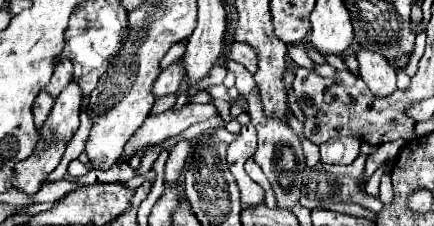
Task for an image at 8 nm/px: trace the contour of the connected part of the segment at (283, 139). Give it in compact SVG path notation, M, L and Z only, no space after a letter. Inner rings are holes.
M228 16L226 18L226 36L224 36L224 50L222 50L222 62L224 66L234 72L236 76L236 88L240 94L246 96L248 100L248 114L250 114L250 120L252 124L256 126L258 130L258 150L254 154L254 160L256 164L264 170L274 194L276 194L276 208L284 208L284 210L292 210L294 204L300 202L300 186L302 186L302 172L306 168L304 164L304 154L302 154L302 148L300 148L300 140L298 136L294 134L294 130L286 124L286 122L280 122L276 118L268 118L262 110L262 102L256 94L252 94L252 88L256 88L256 82L254 82L254 76L244 70L244 66L240 66L238 62L232 62L232 58L228 58L228 50L234 42L234 28L232 28L232 18Z

